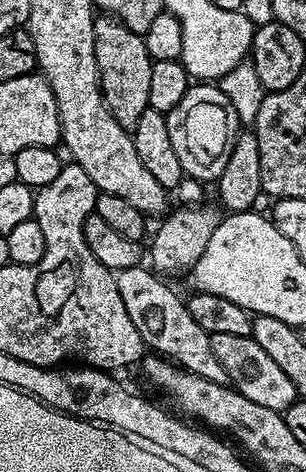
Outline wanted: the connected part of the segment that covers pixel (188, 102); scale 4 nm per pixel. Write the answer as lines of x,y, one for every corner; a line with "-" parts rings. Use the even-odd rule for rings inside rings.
196,82
188,89
188,93
167,114
168,129
170,130
170,142
178,153
178,162
182,162
182,170
185,176
192,176
203,182
216,182
222,174
222,170
229,161
230,148
233,144
234,129
232,124
237,123
234,106
230,104
229,98
222,92
219,86
212,82

